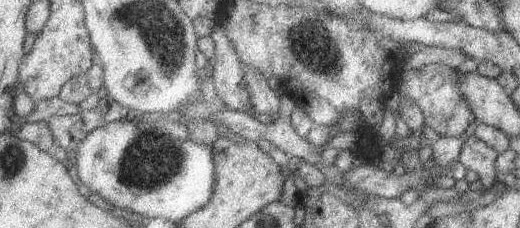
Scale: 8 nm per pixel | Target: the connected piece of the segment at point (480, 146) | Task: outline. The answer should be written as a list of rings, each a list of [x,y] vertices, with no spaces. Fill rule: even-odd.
[[[475,135],[467,137],[461,147],[458,157],[468,171],[475,171],[481,176],[481,183],[485,188],[493,187],[496,181],[497,169],[495,169],[498,153],[484,141],[477,139]]]

